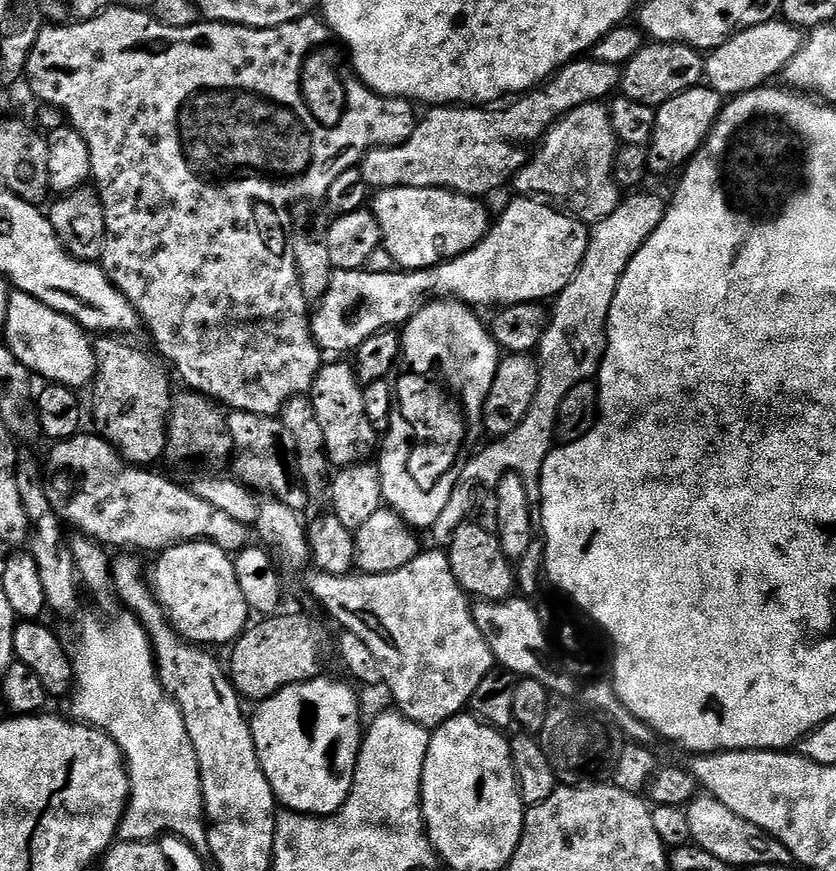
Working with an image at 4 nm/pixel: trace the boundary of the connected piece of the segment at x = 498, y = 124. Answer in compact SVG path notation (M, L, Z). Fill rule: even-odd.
M581 58L578 60L571 60L568 64L563 64L558 71L549 76L547 80L538 88L532 89L530 92L523 93L511 101L509 108L500 108L504 106L436 106L431 110L423 113L422 119L417 123L414 134L410 134L410 138L406 142L402 142L393 148L373 148L372 151L364 155L363 160L360 161L358 167L362 170L362 178L367 182L369 189L379 190L382 188L448 188L451 192L461 192L467 196L474 196L477 198L488 198L495 188L500 188L504 183L511 181L516 173L528 163L530 159L530 147L528 148L528 140L533 142L539 141L544 133L556 123L561 120L566 114L570 114L578 106L586 106L587 104L594 104L597 102L604 102L609 99L619 89L620 73L622 71L621 65L611 64L610 62L598 62L591 58Z

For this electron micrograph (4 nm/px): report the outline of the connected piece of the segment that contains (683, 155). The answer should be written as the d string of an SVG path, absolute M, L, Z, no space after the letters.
M697 86L670 98L656 109L654 134L646 149L648 153L648 171L653 177L668 176L672 171L683 169L692 159L692 155L706 142L708 135L726 103L713 88Z

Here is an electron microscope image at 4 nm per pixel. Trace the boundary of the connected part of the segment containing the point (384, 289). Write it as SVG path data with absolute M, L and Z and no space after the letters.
M539 198L515 199L505 206L504 213L497 220L495 217L488 229L488 235L476 247L452 260L445 260L443 264L435 264L433 268L391 270L392 272L368 272L369 270L355 268L333 271L326 294L311 313L312 337L316 339L321 353L355 353L356 348L362 346L366 338L370 338L370 334L378 334L384 328L399 329L433 300L454 299L477 309L488 308L491 304L507 306L555 301L560 292L570 286L572 275L586 258L589 225Z

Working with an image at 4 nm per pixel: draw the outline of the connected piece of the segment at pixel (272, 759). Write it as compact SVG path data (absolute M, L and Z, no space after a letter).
M321 674L314 680L307 680L301 684L291 684L268 700L259 701L256 717L251 717L252 737L258 754L258 762L262 766L262 774L266 774L266 782L270 782L270 790L274 790L277 805L289 812L302 812L306 816L333 816L346 802L354 782L354 770L358 762L358 754L362 743L362 724L360 728L360 700L356 697L357 689L351 683L343 684L340 680L327 680L327 675Z

